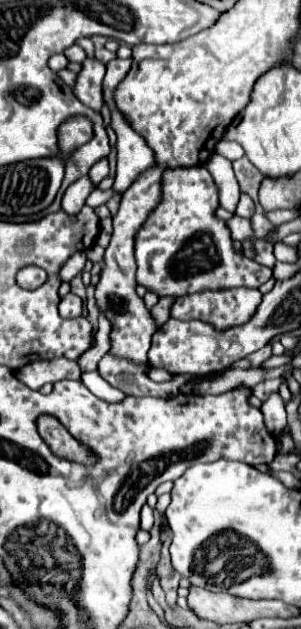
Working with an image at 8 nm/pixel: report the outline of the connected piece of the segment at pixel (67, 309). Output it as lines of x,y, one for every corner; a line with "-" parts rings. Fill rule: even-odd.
69,292
65,298
61,298
59,314
61,314
61,318
77,318
77,316
81,316
81,306
83,306
81,298

